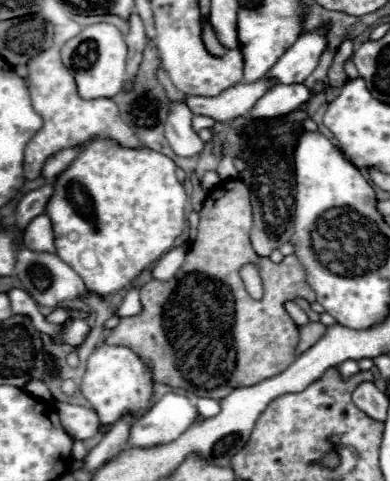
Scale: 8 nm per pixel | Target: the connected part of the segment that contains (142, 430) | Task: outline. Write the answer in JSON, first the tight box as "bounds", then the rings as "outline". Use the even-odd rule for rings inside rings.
{"bounds":[130,393,198,447],"outline":[[[166,393],[142,417],[132,423],[130,443],[136,447],[152,447],[174,441],[198,419],[196,399],[180,393]]]}

